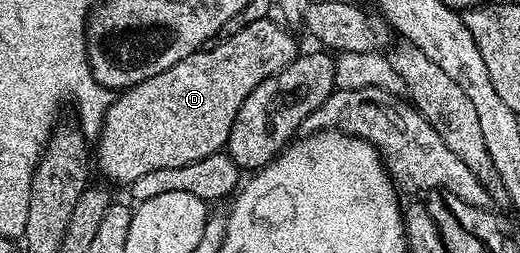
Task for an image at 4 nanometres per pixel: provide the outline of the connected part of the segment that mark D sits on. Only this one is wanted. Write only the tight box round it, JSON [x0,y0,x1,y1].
[94,17,298,185]

